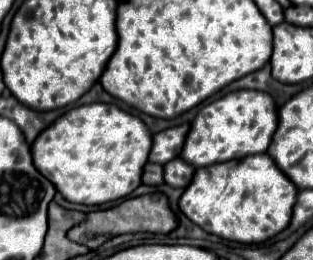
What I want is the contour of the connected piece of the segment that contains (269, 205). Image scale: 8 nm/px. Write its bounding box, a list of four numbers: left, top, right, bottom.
[179,154,297,244]

